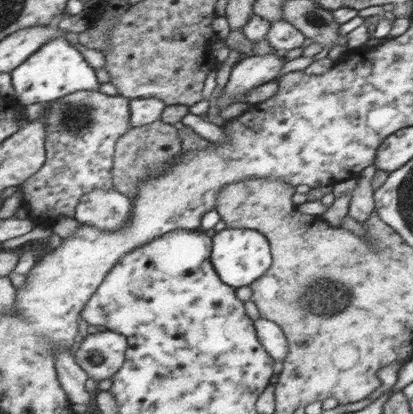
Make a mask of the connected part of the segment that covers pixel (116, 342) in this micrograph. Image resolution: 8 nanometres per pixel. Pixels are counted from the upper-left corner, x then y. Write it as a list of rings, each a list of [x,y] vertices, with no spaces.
[[[101,331],[79,338],[72,350],[75,363],[95,382],[110,379],[122,367],[126,355],[126,336]]]

